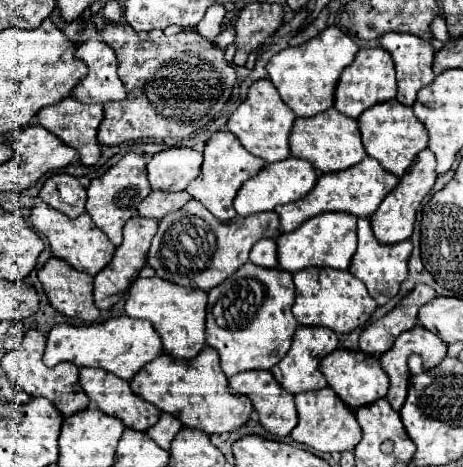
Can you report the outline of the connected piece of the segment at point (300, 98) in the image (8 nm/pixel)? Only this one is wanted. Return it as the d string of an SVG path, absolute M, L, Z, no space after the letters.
M330 25L324 31L320 31L314 39L298 45L298 47L286 47L280 53L276 53L268 65L268 79L278 89L282 101L296 113L296 117L312 117L316 113L322 113L324 109L330 109L334 105L334 89L336 83L358 53L358 45L354 39L340 27Z

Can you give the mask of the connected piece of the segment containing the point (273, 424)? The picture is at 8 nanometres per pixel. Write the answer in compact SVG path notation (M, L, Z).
M242 371L228 381L236 393L246 395L252 401L260 423L268 433L278 437L290 435L298 423L294 395L278 385L270 371Z

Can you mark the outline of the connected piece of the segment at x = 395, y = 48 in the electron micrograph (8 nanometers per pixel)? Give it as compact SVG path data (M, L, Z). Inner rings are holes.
M384 33L378 37L378 43L392 55L396 65L396 99L404 105L412 105L416 93L434 79L434 47L426 39L410 33Z

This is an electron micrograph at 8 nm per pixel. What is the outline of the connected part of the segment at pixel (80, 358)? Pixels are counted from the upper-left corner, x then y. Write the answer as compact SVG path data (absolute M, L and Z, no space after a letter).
M122 315L112 317L104 323L92 323L82 327L74 327L68 323L54 325L48 333L44 363L52 367L60 361L70 361L78 367L100 367L130 381L134 373L138 373L146 363L156 359L160 353L162 353L160 335L154 331L152 323L146 319L132 319L128 315Z

